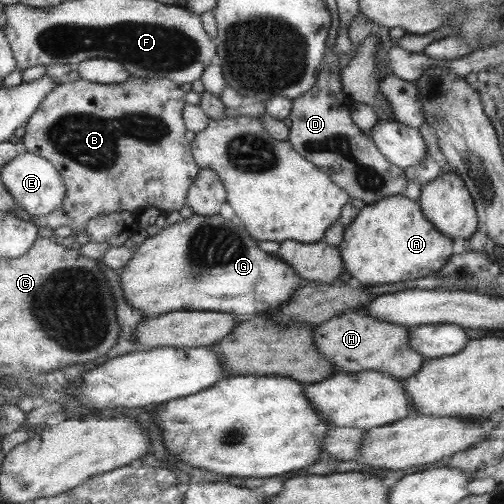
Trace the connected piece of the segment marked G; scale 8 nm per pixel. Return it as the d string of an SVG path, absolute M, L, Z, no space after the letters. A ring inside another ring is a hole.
M195 214L163 226L155 235L148 236L142 244L135 246L135 252L121 276L127 301L147 319L173 311L231 313L248 319L277 308L279 304L285 304L302 283L304 281L299 278L299 274L295 274L291 266L259 250L251 234L243 230L242 224L232 224L220 215Z

